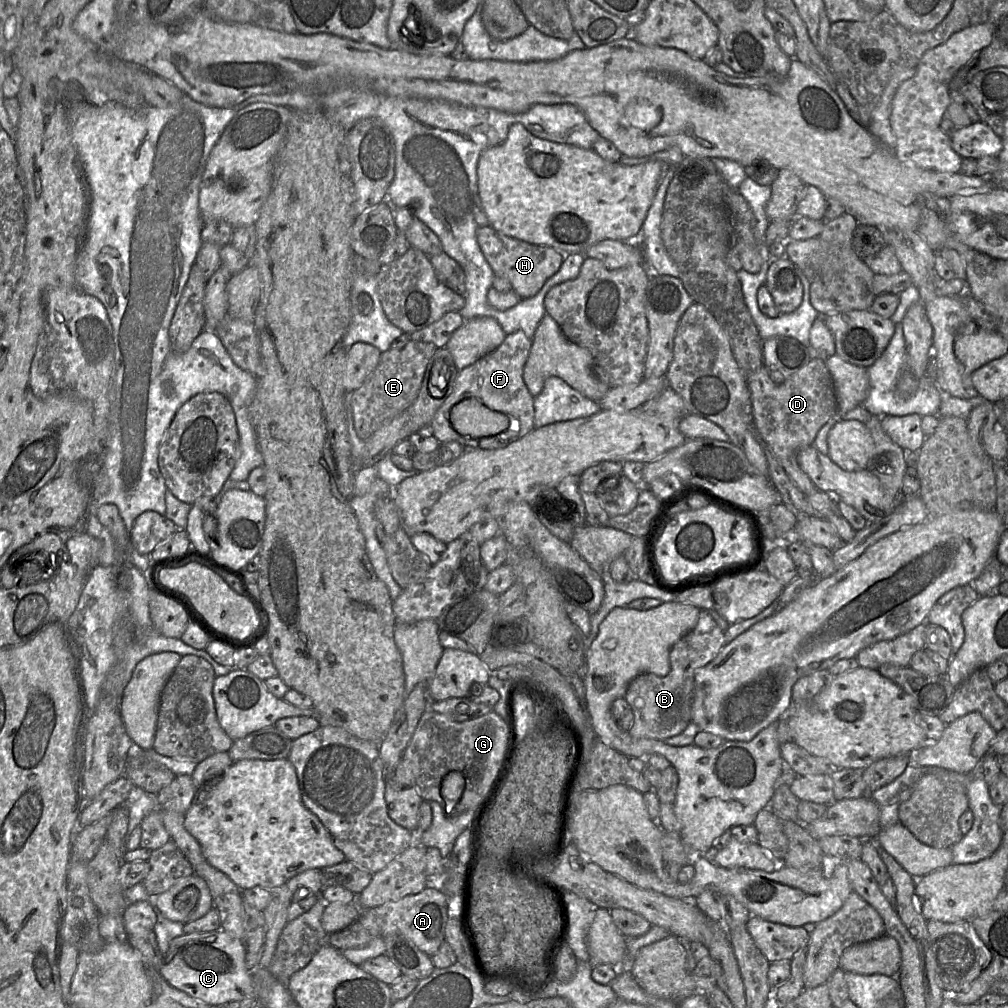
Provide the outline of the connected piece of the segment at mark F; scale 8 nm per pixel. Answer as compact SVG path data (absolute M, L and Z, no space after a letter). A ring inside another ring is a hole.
M523 331L506 335L501 345L493 352L481 357L472 365L459 371L453 393L436 412L430 425L430 432L441 442L456 441L466 449L498 449L506 447L513 440L530 433L534 427L535 397L529 392L523 378L524 366L532 347L532 339ZM467 398L476 398L488 408L502 412L510 418L510 429L499 434L473 438L461 435L451 421L452 408Z

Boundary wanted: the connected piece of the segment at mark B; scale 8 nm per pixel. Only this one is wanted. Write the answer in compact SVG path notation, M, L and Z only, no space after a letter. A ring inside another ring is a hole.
M700 610L694 629L670 649L669 673L664 677L640 674L630 682L624 696L634 714L634 724L629 735L633 738L665 741L681 734L691 723L695 671L714 660L725 645L724 632L708 611Z

